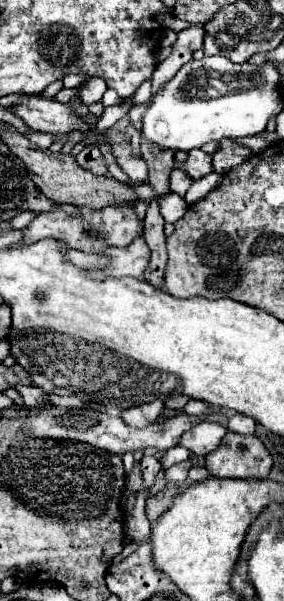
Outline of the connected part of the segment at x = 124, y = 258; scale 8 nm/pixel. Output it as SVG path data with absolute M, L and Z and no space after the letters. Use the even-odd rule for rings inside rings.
M144 237L134 239L126 249L106 249L104 251L110 257L108 267L104 269L90 269L88 273L92 277L142 277L144 271L148 269L148 261L150 261L150 249L144 241Z

